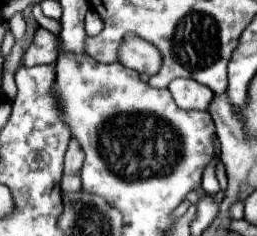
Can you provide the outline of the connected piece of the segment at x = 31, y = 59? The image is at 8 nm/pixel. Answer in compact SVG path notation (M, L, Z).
M39 27L33 39L33 45L25 55L25 65L27 67L49 65L49 63L55 63L55 59L57 59L57 35Z

